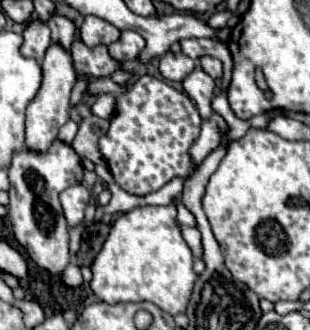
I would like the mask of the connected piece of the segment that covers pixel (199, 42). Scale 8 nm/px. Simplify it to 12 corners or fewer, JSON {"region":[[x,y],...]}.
{"region":[[214,39],[180,41],[182,53],[192,59],[218,57],[228,71],[232,59],[226,43]]}

